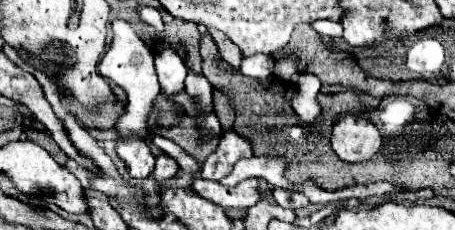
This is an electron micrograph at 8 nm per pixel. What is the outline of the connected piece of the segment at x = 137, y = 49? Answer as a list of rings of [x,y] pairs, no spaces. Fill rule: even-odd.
[[[116,19],[112,23],[112,31],[114,31],[114,39],[112,39],[112,45],[106,51],[104,59],[100,61],[100,73],[106,79],[114,81],[118,87],[122,87],[128,95],[126,111],[118,117],[118,121],[114,125],[114,129],[118,131],[116,153],[126,163],[130,177],[142,179],[152,173],[154,163],[156,163],[156,155],[152,153],[146,135],[148,135],[148,119],[154,111],[154,101],[160,93],[158,75],[154,69],[154,57],[152,57],[150,49],[144,45],[144,41],[134,33],[134,29],[126,21]]]

